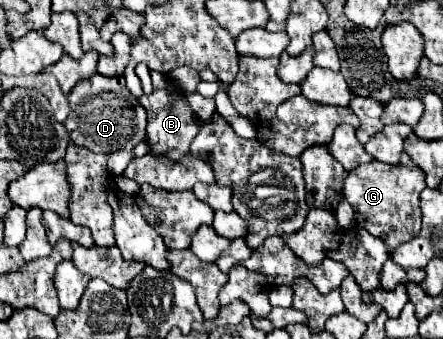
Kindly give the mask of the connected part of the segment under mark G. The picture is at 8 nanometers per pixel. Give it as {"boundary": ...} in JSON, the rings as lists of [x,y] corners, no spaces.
{"boundary":[[[403,151],[399,165],[371,161],[349,171],[345,177],[343,195],[355,211],[357,225],[367,229],[373,237],[383,239],[383,243],[387,245],[387,253],[393,253],[399,245],[409,243],[421,231],[419,193],[425,187],[425,173]]]}

